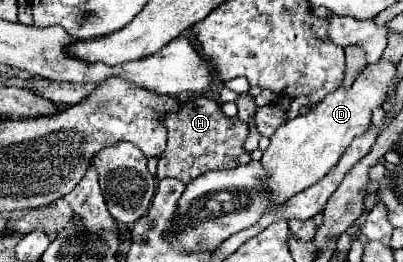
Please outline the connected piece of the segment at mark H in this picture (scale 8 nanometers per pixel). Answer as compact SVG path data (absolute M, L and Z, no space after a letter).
M207 96L189 100L177 112L163 116L161 122L167 128L169 140L157 164L157 178L177 178L183 184L189 184L209 170L237 168L251 162L251 154L243 148L243 142L249 136L249 126L237 116L227 118L219 104Z

